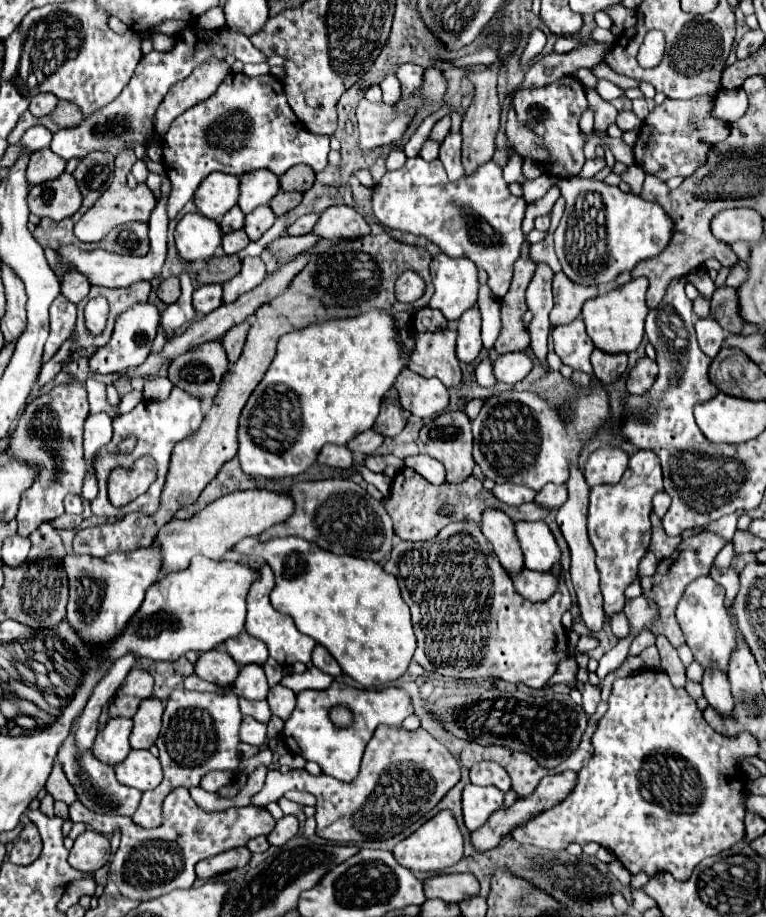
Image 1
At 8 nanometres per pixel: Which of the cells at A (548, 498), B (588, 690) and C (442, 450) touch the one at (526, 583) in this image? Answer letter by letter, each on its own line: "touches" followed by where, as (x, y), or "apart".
A: apart
B: apart
C: apart

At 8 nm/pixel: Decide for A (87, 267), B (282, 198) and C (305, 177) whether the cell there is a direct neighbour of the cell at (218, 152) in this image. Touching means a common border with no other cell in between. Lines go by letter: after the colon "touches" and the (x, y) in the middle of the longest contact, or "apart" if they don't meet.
A: touches (167, 208)
B: apart
C: touches (299, 164)

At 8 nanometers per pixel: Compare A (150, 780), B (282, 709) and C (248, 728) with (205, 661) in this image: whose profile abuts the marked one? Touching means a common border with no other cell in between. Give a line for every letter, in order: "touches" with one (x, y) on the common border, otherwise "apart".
A: apart
B: apart
C: apart

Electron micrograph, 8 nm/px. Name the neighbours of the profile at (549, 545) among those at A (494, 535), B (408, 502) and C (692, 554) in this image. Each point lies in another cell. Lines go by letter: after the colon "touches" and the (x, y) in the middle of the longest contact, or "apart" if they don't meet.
A: touches (518, 544)
B: touches (529, 520)
C: apart

